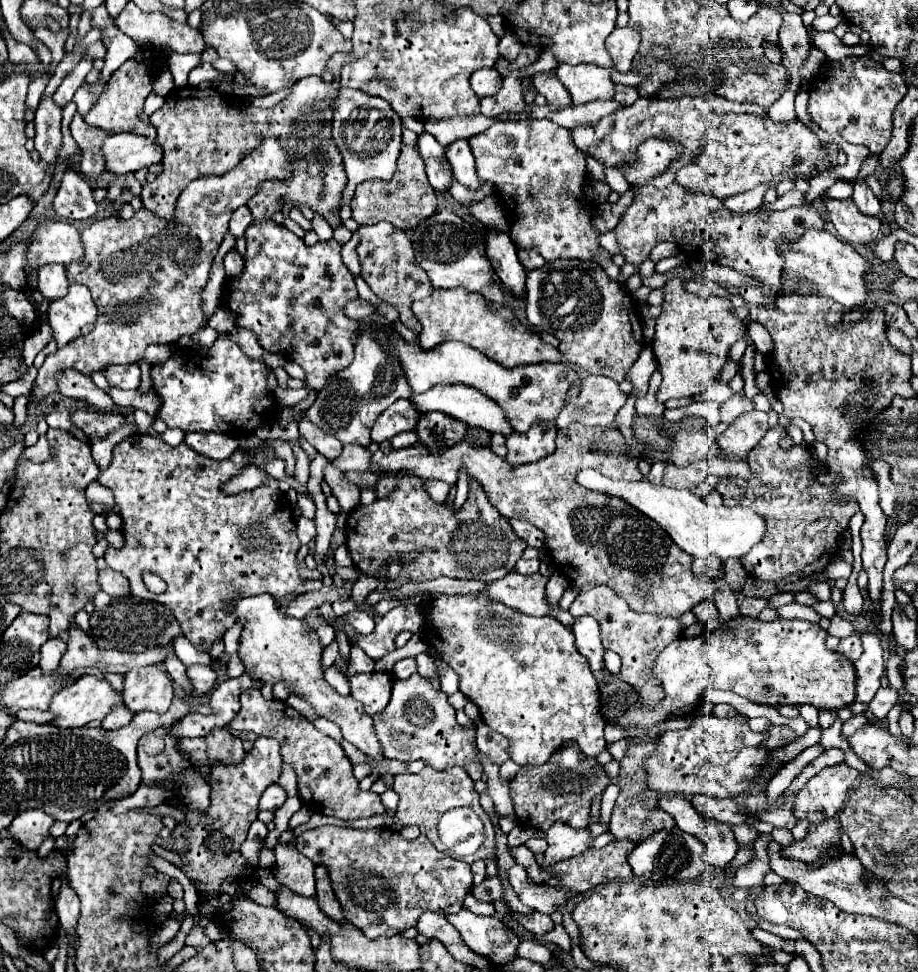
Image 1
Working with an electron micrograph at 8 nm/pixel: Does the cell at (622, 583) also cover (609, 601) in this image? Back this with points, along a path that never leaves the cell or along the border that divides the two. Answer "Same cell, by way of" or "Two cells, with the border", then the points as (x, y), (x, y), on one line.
Two cells, with the border (581, 591), (592, 590), (595, 586), (607, 585), (613, 592), (617, 593), (617, 596), (623, 598), (629, 605), (629, 608), (635, 612), (680, 619)

